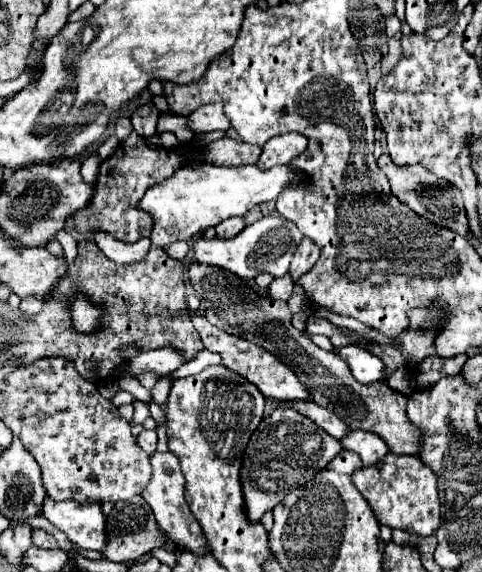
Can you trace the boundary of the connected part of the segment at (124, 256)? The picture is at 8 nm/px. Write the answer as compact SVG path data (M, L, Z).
M102 230L94 232L94 242L116 264L140 262L146 256L146 250L150 248L148 238L140 238L137 242L122 242L122 240L118 240L112 234L106 234Z

